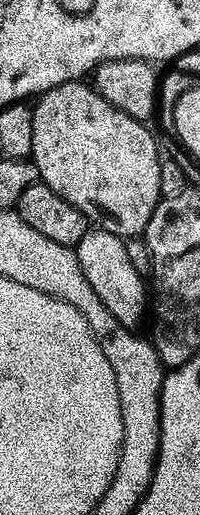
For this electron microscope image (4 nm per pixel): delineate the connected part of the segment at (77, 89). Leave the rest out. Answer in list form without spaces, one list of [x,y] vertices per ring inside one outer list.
[[[81,80],[65,81],[37,98],[32,115],[32,151],[30,157],[38,169],[41,184],[52,187],[56,195],[68,199],[86,216],[87,222],[129,239],[145,234],[146,224],[162,197],[160,152],[143,122],[124,115],[108,103],[98,90]]]

